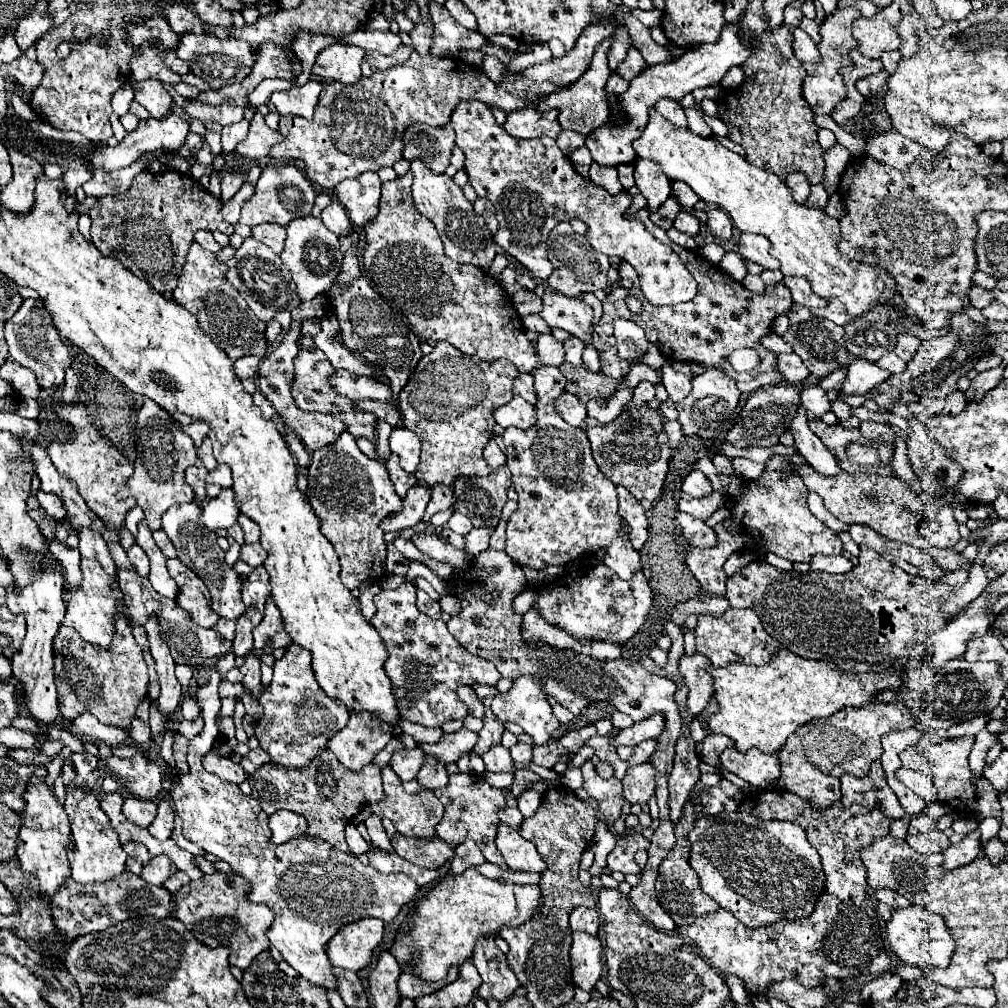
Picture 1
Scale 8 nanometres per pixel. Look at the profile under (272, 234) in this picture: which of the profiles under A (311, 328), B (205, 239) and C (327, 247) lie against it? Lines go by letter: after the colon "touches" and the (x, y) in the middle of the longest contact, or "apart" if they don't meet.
A: apart
B: apart
C: touches (283, 241)

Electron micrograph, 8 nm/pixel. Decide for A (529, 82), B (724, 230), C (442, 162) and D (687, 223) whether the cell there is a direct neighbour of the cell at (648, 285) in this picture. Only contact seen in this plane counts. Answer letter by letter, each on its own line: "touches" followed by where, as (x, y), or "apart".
A: touches (468, 100)
B: apart
C: touches (453, 132)
D: apart

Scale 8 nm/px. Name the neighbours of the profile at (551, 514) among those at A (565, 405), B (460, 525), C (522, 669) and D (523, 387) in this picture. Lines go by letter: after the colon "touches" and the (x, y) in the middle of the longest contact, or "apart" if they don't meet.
A: touches (560, 414)
B: apart
C: touches (512, 558)
D: touches (534, 389)

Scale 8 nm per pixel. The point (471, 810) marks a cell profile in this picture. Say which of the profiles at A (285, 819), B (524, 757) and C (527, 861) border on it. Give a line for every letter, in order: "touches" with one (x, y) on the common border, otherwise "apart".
A: apart
B: apart
C: touches (497, 847)

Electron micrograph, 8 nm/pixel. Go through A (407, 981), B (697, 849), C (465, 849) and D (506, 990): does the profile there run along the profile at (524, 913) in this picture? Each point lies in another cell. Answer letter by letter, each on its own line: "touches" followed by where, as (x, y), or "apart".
A: touches (426, 979)
B: apart
C: touches (463, 871)
D: touches (479, 942)

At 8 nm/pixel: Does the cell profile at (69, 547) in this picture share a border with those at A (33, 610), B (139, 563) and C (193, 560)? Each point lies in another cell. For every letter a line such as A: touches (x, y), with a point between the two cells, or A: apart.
A: touches (63, 575)
B: apart
C: apart

